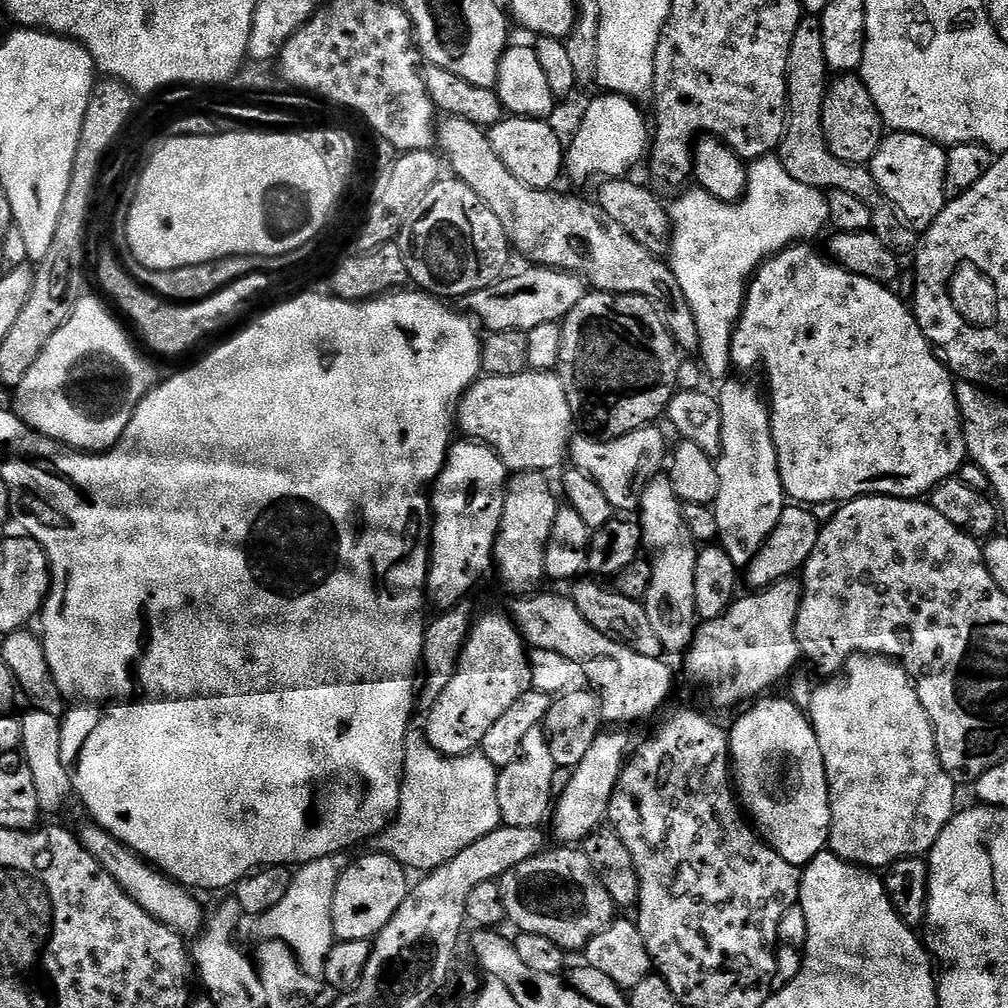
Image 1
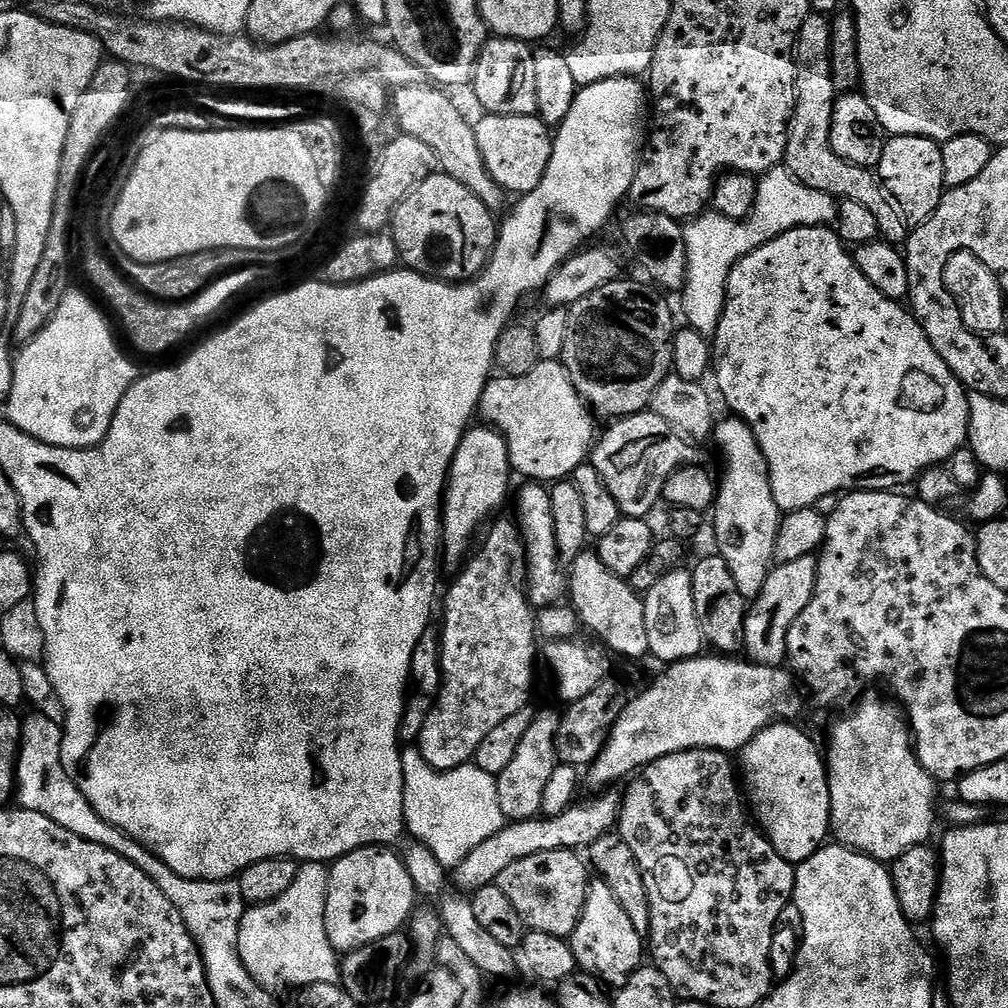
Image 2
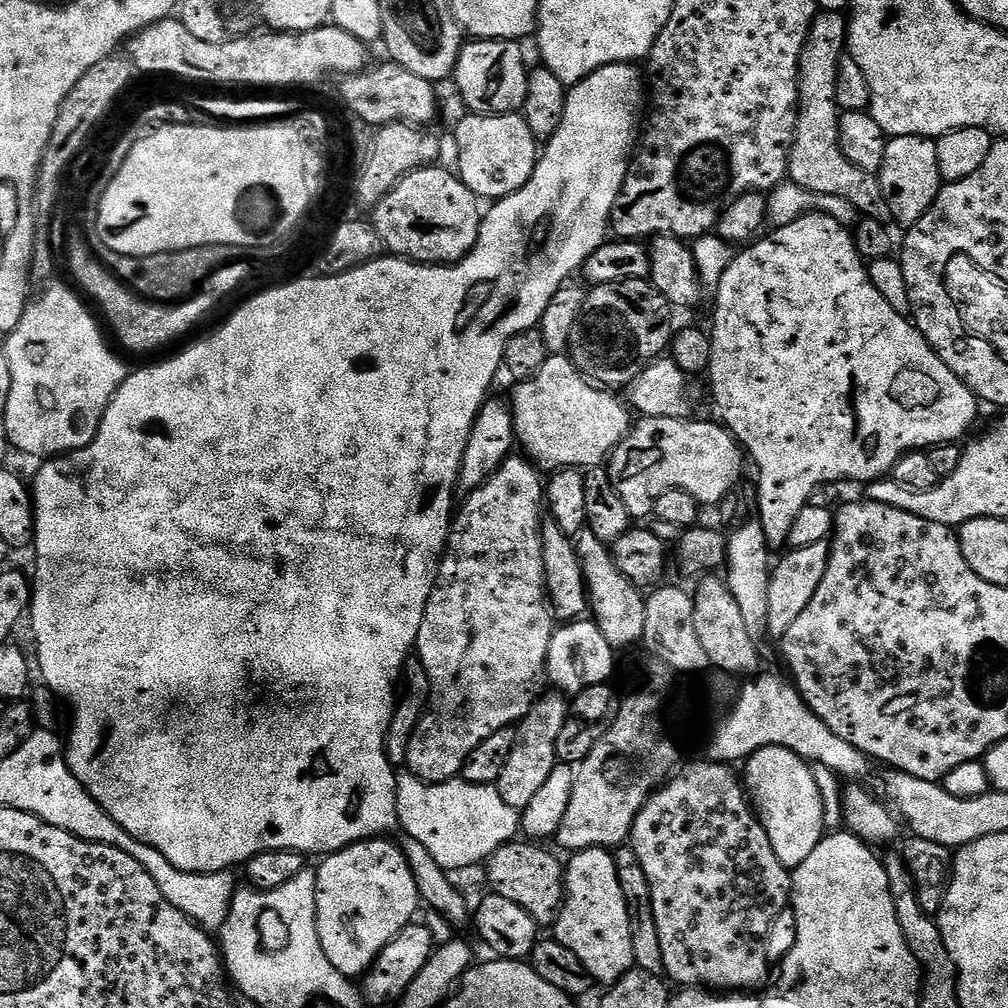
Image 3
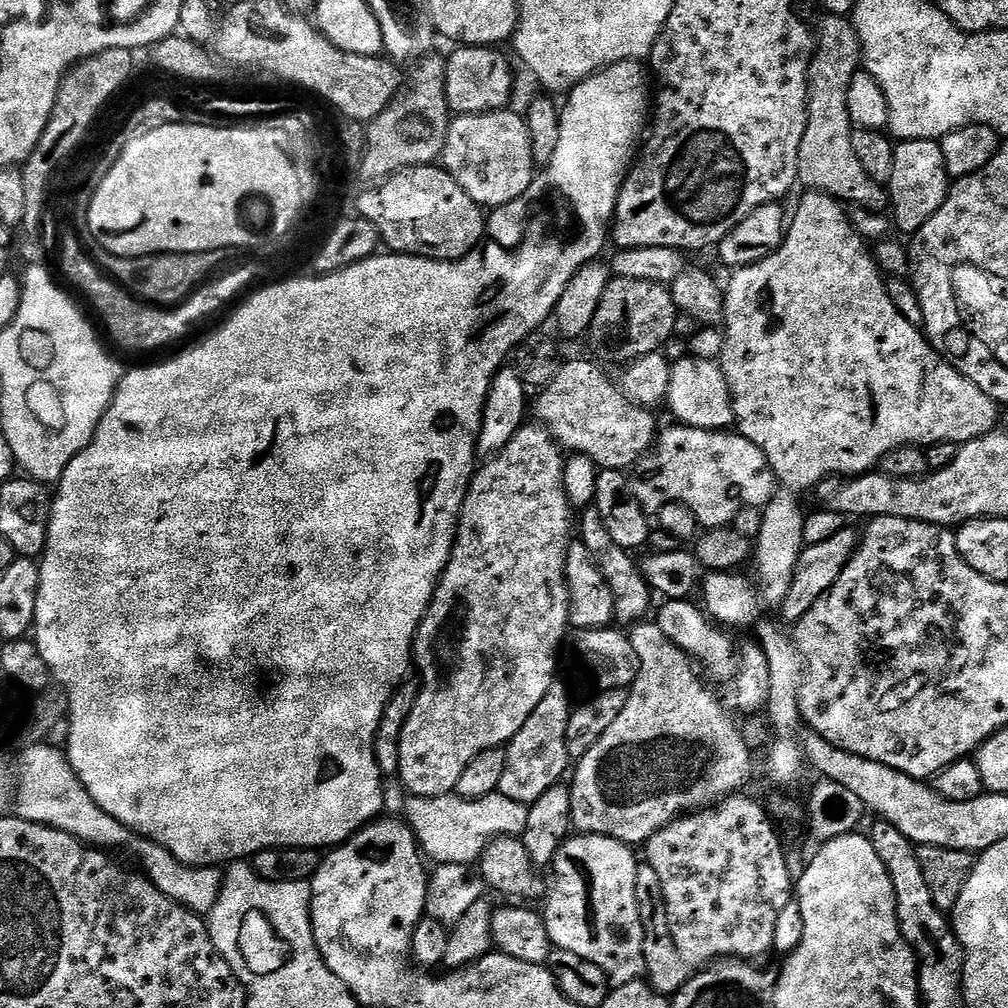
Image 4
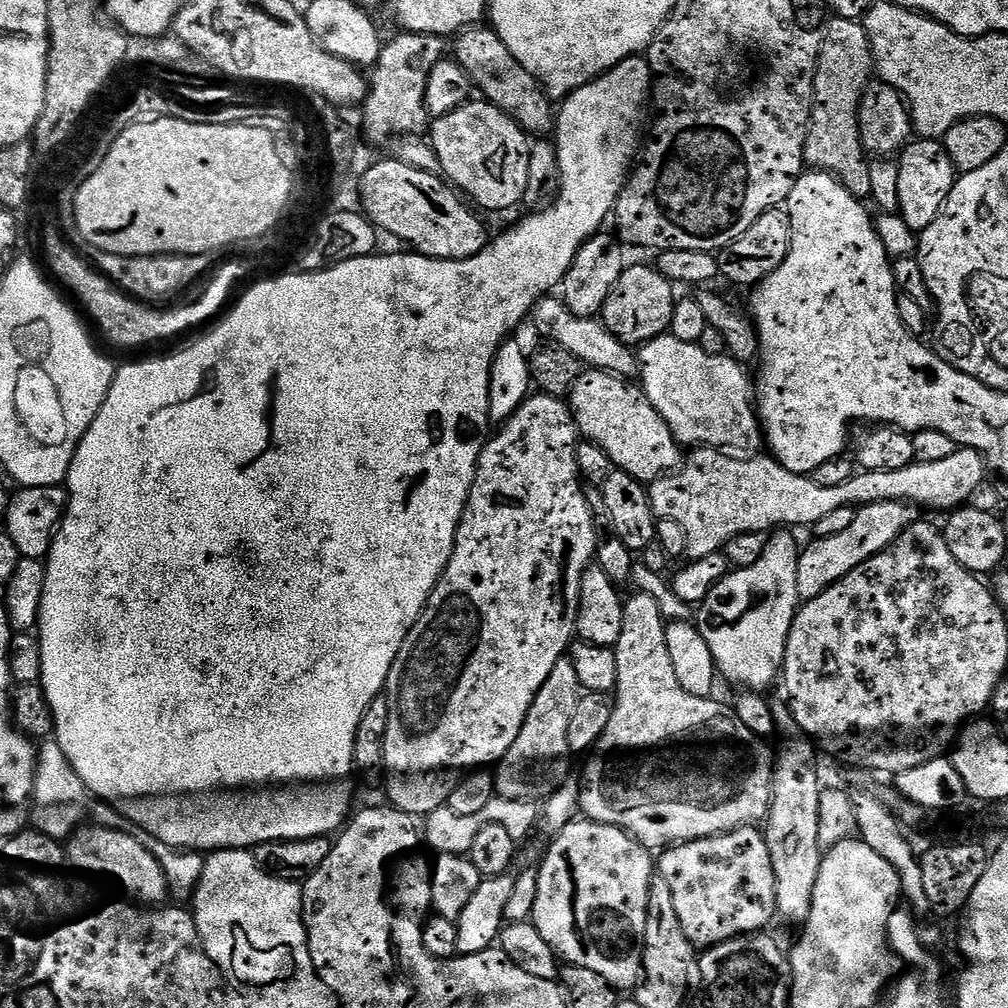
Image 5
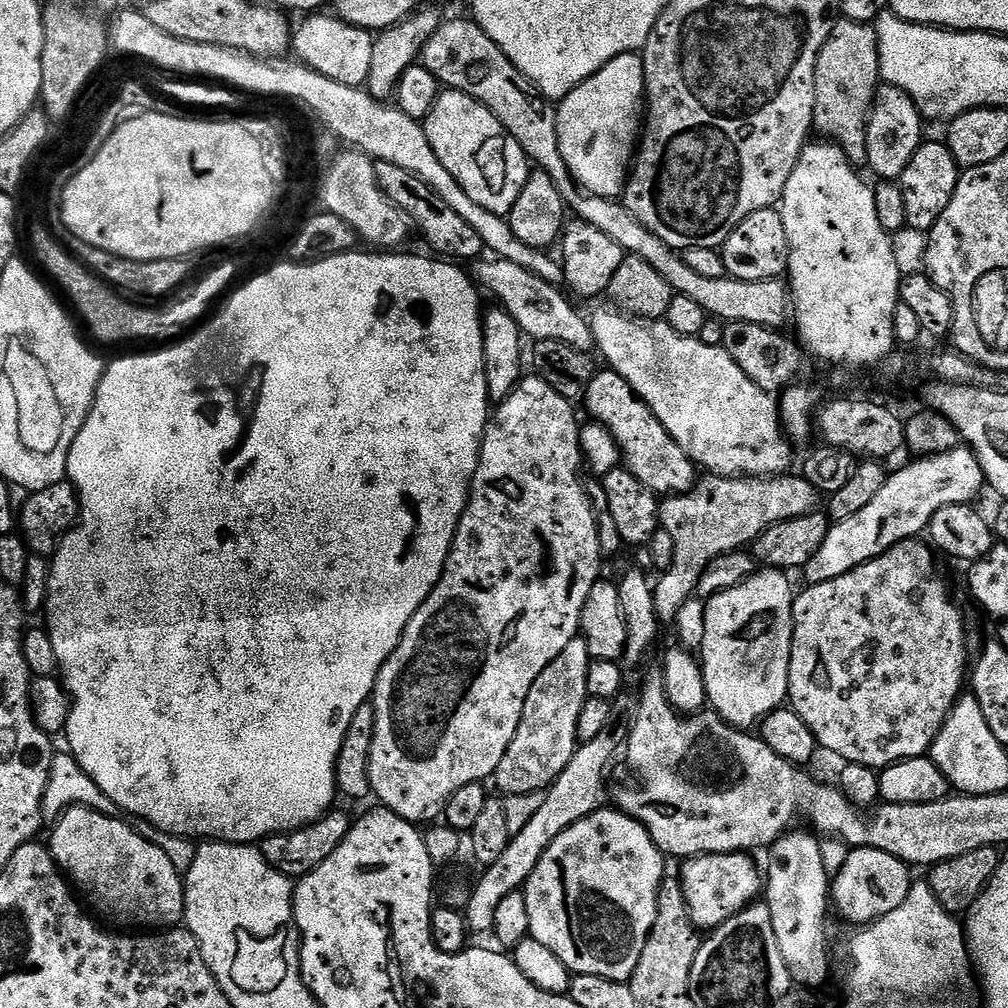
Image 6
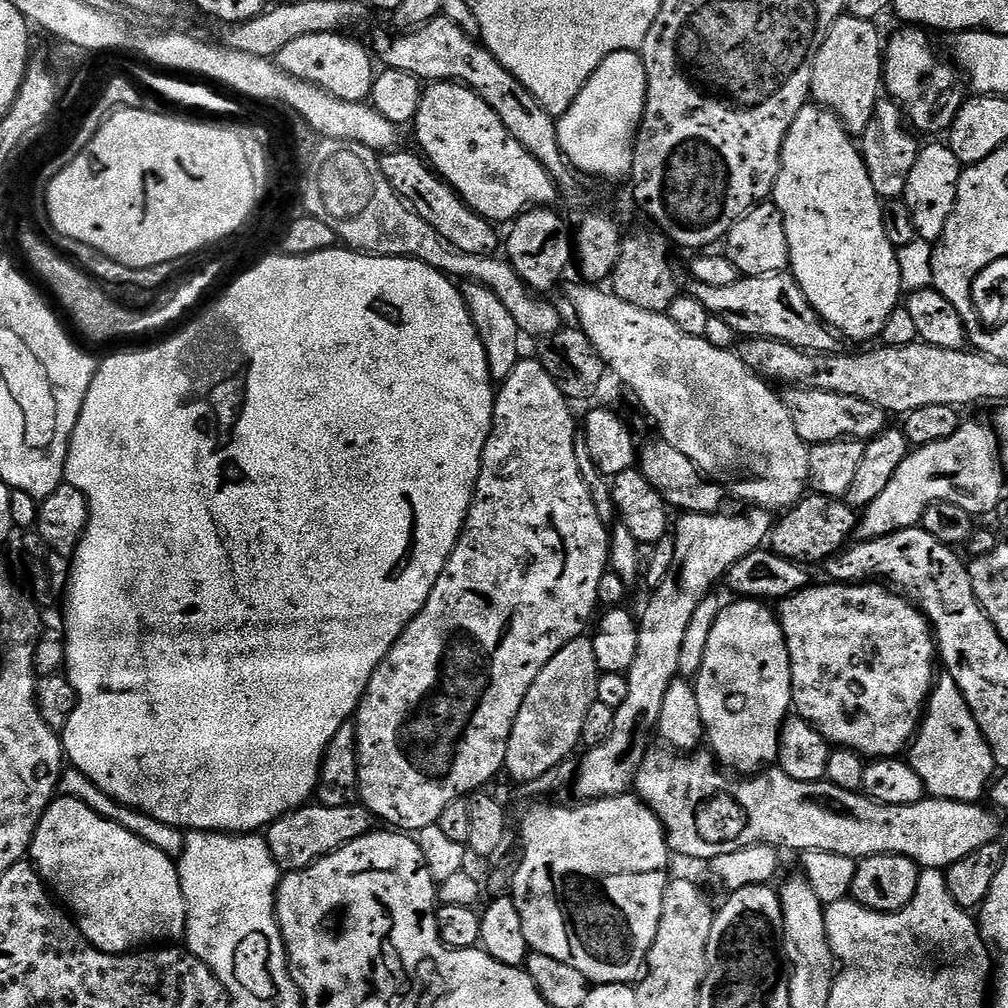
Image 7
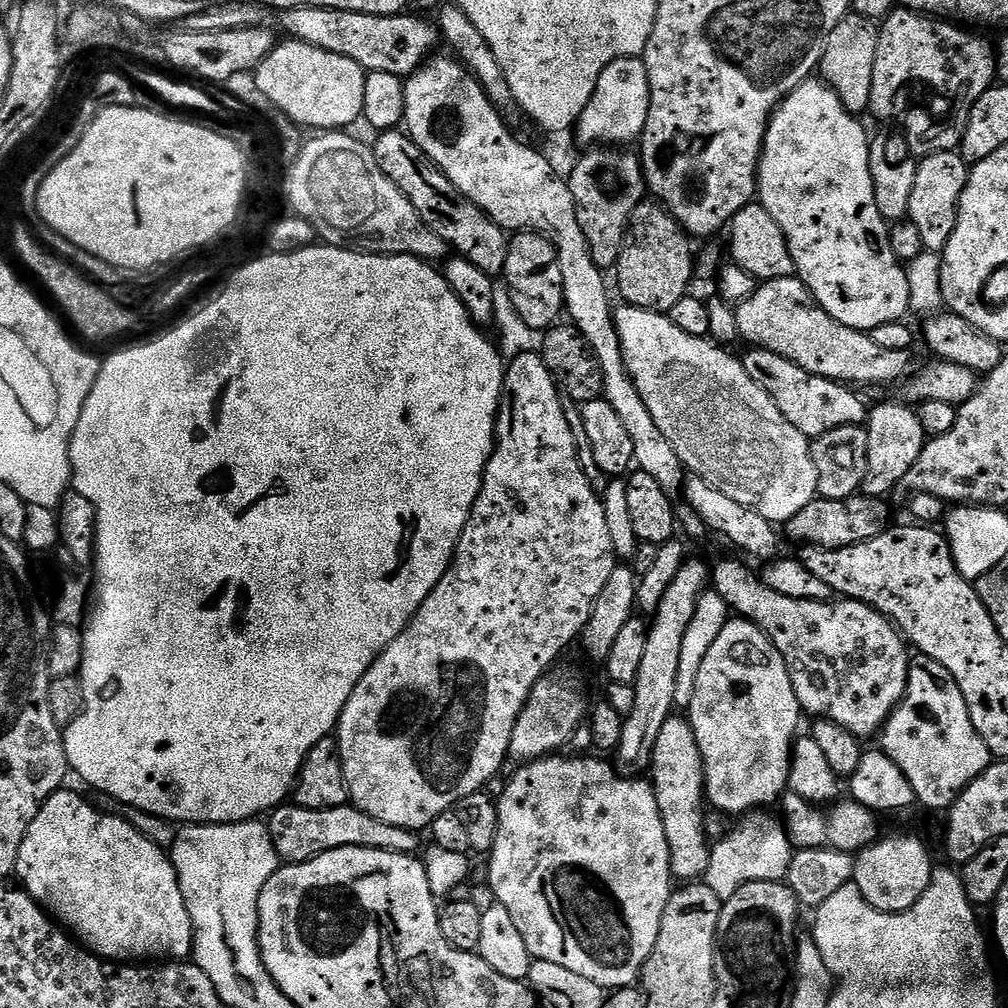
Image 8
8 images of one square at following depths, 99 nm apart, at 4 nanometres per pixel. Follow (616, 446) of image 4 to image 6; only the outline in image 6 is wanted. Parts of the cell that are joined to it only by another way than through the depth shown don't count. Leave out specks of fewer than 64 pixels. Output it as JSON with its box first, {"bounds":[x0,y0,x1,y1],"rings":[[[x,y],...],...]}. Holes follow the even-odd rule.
{"bounds":[582,370,697,497],"rings":[[[611,370],[597,371],[582,404],[583,407],[588,407],[588,412],[592,415],[589,417],[595,423],[604,424],[606,430],[614,434],[620,447],[623,467],[634,474],[634,478],[638,478],[642,486],[655,492],[657,497],[677,496],[688,492],[696,484],[697,465],[693,464],[686,450],[682,450],[682,446],[678,446],[678,442],[670,438],[666,426],[658,422],[650,406],[646,406],[646,402],[633,390],[630,382],[626,382],[626,378]]]}

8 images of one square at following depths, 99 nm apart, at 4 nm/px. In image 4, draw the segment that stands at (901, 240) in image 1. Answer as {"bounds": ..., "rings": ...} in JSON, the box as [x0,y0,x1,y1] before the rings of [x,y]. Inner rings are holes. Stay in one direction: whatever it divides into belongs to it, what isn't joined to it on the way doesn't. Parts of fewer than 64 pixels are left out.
{"bounds":[799,14,890,212],"rings":[[[828,14],[825,17],[825,20],[823,17],[819,21],[816,52],[808,67],[808,121],[806,122],[806,134],[802,138],[800,147],[799,183],[805,184],[803,186],[805,189],[833,196],[845,205],[857,204],[866,206],[866,210],[884,212],[890,204],[888,193],[885,185],[874,182],[874,178],[870,178],[870,174],[866,174],[866,170],[862,170],[862,162],[858,162],[858,154],[854,154],[854,142],[852,141],[854,125],[846,110],[846,94],[850,94],[850,82],[854,78],[854,74],[861,71],[862,68],[860,39],[856,33],[856,27],[852,25],[848,16]]]}

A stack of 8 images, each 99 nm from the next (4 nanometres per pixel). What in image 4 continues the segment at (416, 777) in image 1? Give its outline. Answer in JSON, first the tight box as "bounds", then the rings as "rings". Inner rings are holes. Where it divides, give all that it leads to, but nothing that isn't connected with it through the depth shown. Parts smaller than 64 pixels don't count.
{"bounds":[406,792,529,865],"rings":[[[499,792],[481,800],[463,800],[461,796],[412,796],[406,823],[416,835],[420,851],[436,864],[475,865],[486,846],[499,836],[520,838],[526,830],[529,805],[514,802]]]}

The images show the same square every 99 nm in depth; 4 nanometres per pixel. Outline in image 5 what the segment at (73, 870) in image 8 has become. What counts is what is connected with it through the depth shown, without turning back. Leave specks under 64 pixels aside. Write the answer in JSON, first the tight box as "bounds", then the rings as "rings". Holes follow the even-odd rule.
{"bounds":[66,826,169,906],"rings":[[[99,826],[84,827],[77,827],[71,833],[72,841],[66,844],[73,865],[78,864],[84,872],[93,872],[96,876],[105,876],[120,884],[121,890],[125,892],[123,895],[141,905],[160,906],[167,901],[164,899],[169,899],[166,874],[158,858],[154,858],[154,854],[150,854],[150,850],[146,850],[146,846],[142,846],[142,842],[138,842],[131,831]]]}

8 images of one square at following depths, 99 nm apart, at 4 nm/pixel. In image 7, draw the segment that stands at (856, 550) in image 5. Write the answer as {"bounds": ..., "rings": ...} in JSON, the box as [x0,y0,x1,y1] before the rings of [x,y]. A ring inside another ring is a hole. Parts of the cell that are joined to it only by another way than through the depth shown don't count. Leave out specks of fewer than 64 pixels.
{"bounds":[856,419,1006,541],"rings":[[[965,419],[955,434],[942,442],[934,442],[930,446],[922,446],[909,451],[908,456],[894,470],[894,478],[886,485],[886,490],[874,498],[874,502],[863,509],[856,526],[856,536],[861,541],[882,538],[886,534],[894,534],[898,530],[917,527],[924,519],[924,512],[932,504],[953,504],[962,506],[974,518],[995,513],[1000,501],[1005,499],[1004,468],[1006,462],[999,454],[1000,437],[991,423],[979,424],[976,420]]]}

